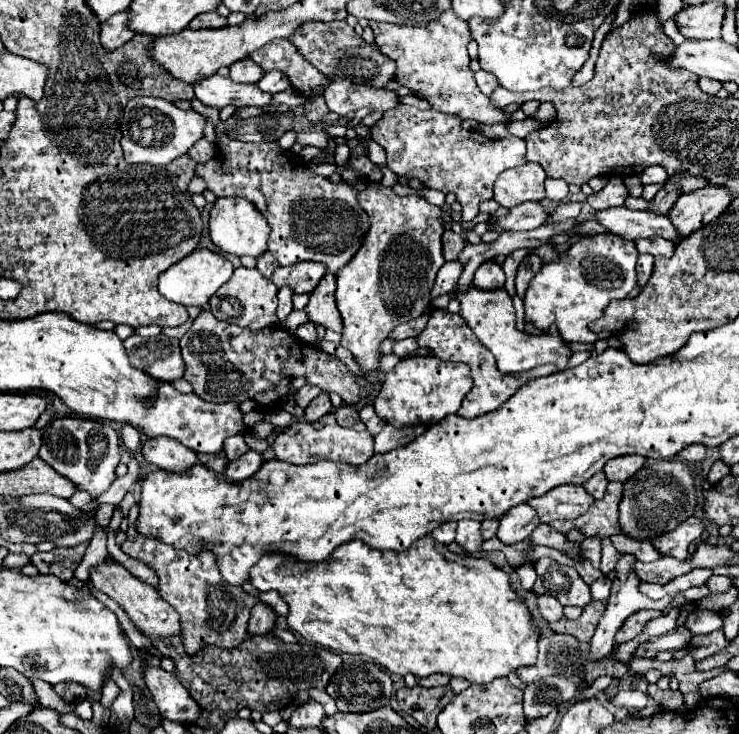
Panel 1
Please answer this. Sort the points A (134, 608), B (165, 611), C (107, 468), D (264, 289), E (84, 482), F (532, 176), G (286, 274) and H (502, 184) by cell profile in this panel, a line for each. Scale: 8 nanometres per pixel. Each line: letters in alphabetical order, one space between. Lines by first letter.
A B
C E
D
F H
G

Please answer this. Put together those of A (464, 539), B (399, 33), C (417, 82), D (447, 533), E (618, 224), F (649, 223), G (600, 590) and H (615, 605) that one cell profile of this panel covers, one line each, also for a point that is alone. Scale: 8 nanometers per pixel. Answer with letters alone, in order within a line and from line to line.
A
B C
D
E F
G
H

